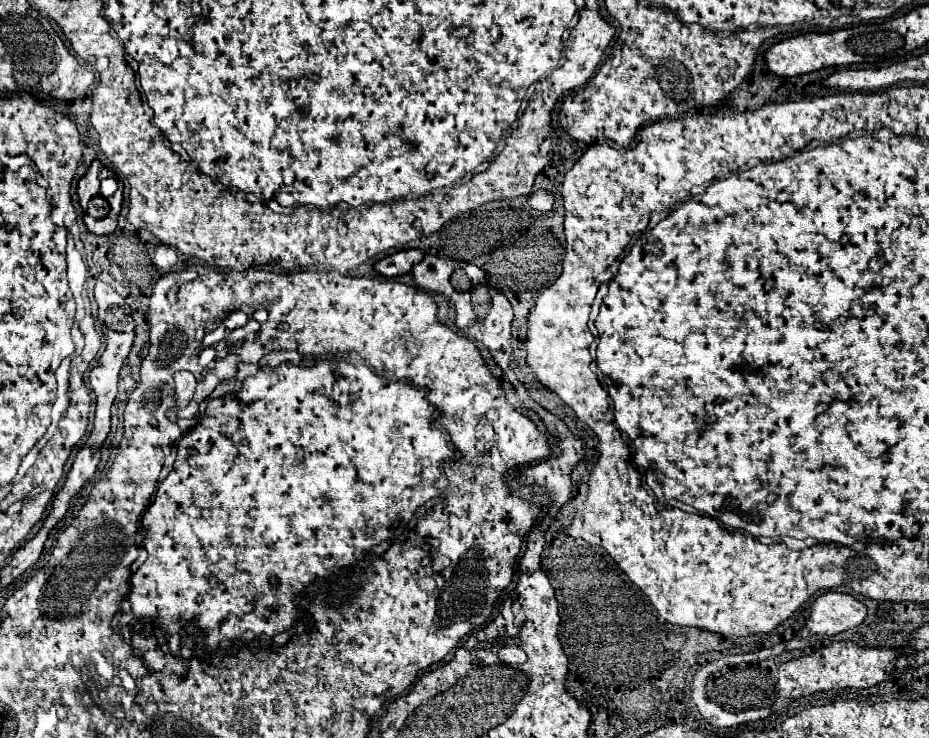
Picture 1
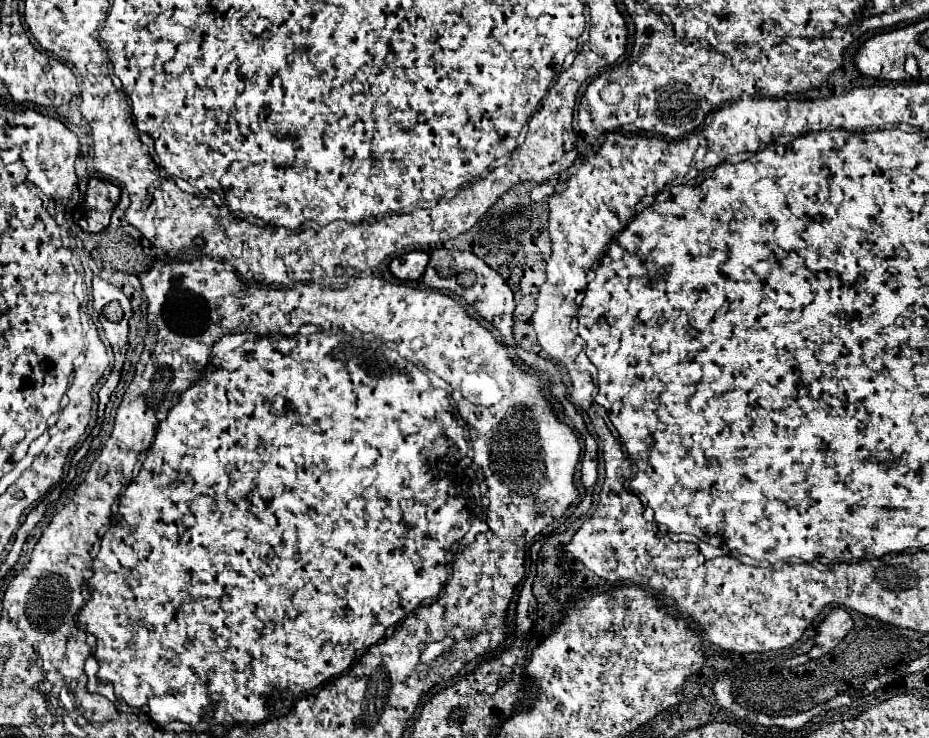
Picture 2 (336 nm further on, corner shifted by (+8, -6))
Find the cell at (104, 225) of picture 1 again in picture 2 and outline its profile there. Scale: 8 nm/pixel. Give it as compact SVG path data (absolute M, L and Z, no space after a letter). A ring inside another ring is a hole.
M92 177L88 181L84 201L82 201L82 211L86 221L80 221L80 227L88 233L100 233L108 227L112 209L120 201L120 187L116 187L110 181Z

